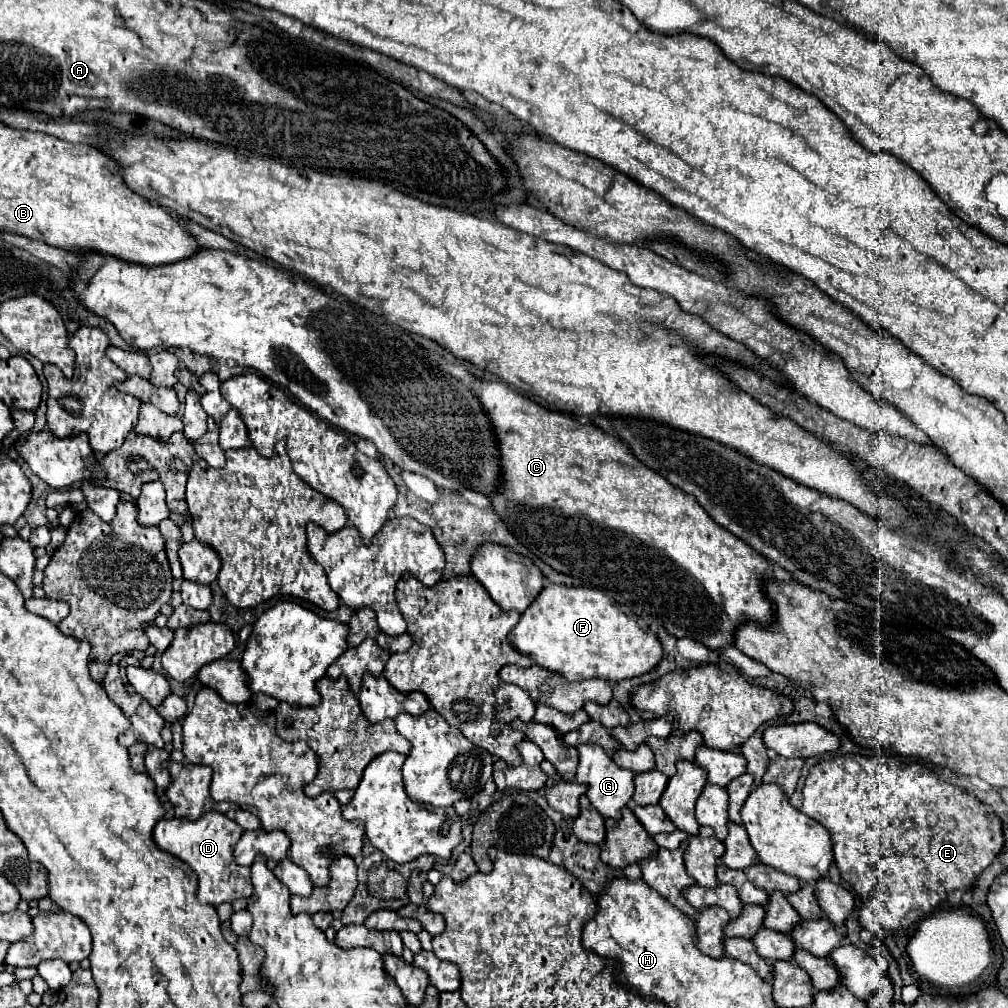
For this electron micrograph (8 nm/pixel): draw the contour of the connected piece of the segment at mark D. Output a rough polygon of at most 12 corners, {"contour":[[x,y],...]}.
{"contour":[[220,812],[170,818],[154,842],[198,876],[198,900],[250,898],[242,828]]}

